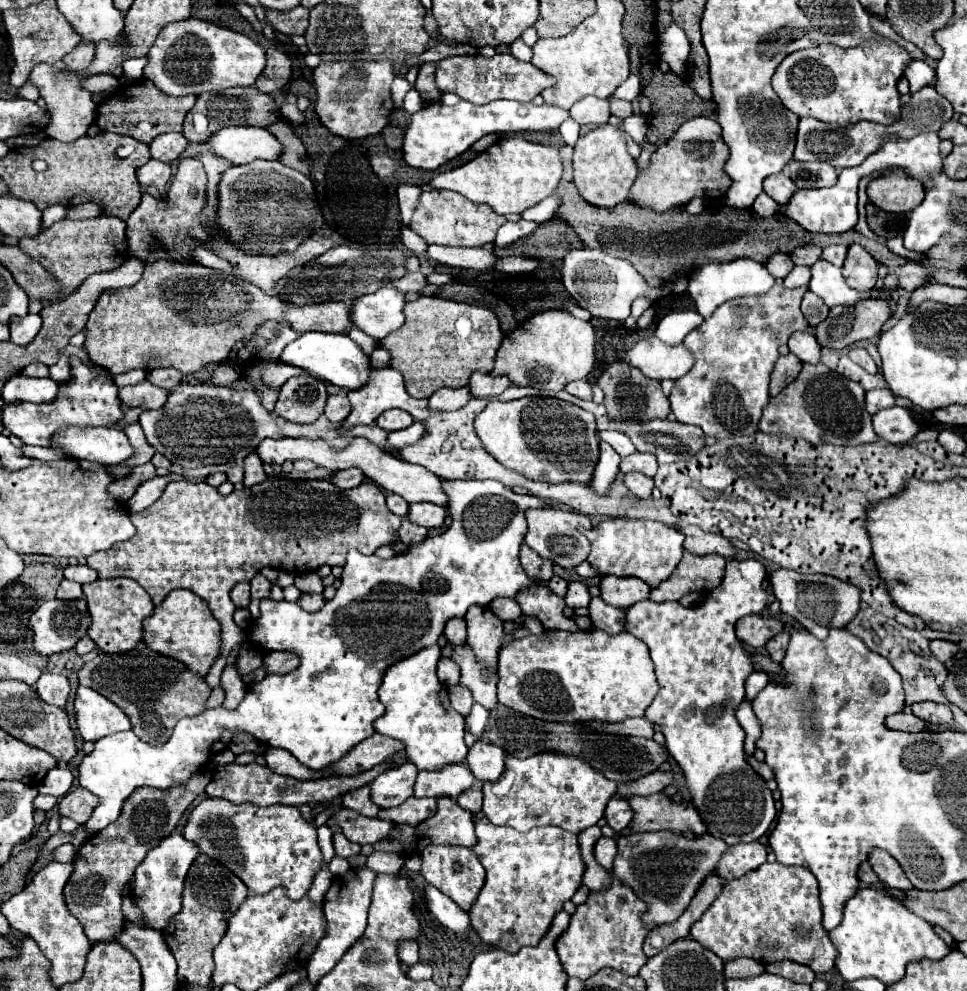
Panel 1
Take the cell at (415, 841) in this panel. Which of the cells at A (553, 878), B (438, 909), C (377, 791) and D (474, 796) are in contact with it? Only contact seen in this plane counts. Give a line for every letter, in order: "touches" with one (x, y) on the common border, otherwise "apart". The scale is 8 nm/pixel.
A: touches (475, 833)
B: apart
C: apart
D: touches (465, 809)

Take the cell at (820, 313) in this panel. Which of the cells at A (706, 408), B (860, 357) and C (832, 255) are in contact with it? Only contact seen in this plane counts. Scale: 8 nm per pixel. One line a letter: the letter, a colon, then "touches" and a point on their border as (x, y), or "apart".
A: touches (802, 312)
B: apart
C: apart

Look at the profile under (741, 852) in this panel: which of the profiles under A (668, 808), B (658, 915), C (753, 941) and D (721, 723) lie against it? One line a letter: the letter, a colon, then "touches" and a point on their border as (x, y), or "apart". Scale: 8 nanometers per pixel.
A: apart
B: touches (720, 858)
C: touches (746, 872)
D: touches (743, 842)

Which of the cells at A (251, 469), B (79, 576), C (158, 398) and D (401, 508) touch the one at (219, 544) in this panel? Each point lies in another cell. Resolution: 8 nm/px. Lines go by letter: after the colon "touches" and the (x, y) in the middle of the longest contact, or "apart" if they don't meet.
A: touches (256, 484)
B: touches (94, 569)
C: apart
D: touches (391, 510)

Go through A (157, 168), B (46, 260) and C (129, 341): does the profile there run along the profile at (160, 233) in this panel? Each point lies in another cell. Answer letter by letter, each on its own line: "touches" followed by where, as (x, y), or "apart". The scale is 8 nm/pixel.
A: touches (170, 180)
B: touches (126, 239)
C: touches (168, 259)

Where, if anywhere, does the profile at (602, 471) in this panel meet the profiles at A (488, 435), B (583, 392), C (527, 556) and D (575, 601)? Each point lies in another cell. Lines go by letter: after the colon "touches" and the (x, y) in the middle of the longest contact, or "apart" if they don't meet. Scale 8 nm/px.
A: touches (596, 462)
B: apart
C: apart
D: apart

